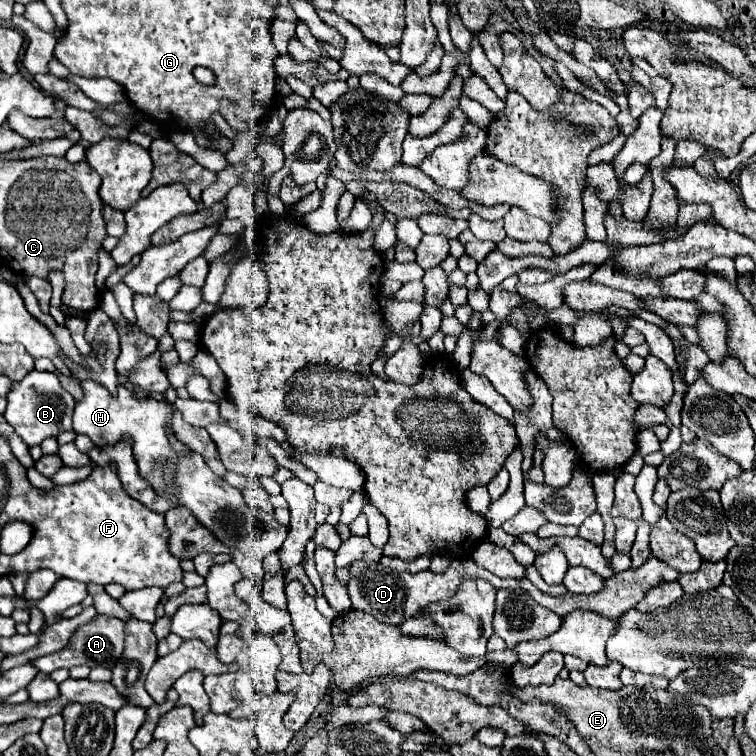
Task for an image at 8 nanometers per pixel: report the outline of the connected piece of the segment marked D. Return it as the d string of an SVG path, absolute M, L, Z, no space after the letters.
M451 558L449 568L445 568L445 572L433 572L429 568L429 570L421 570L417 574L393 572L379 562L369 564L365 560L355 560L349 566L349 574L351 574L351 580L349 580L347 588L349 588L353 608L369 612L383 624L391 624L391 626L401 626L403 620L413 618L429 602L437 602L437 600L445 600L445 598L453 596L453 592L457 590L463 576L473 576L473 578L487 576L487 572L483 568L479 568L471 558Z

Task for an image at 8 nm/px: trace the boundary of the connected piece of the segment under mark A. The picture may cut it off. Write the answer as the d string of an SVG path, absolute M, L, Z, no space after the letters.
M99 614L89 624L79 626L63 650L53 652L49 656L39 656L37 660L31 660L29 664L33 664L35 668L39 668L39 672L45 672L45 674L51 674L57 668L73 668L73 666L113 668L117 664L117 660L121 658L123 650L125 650L125 622Z

